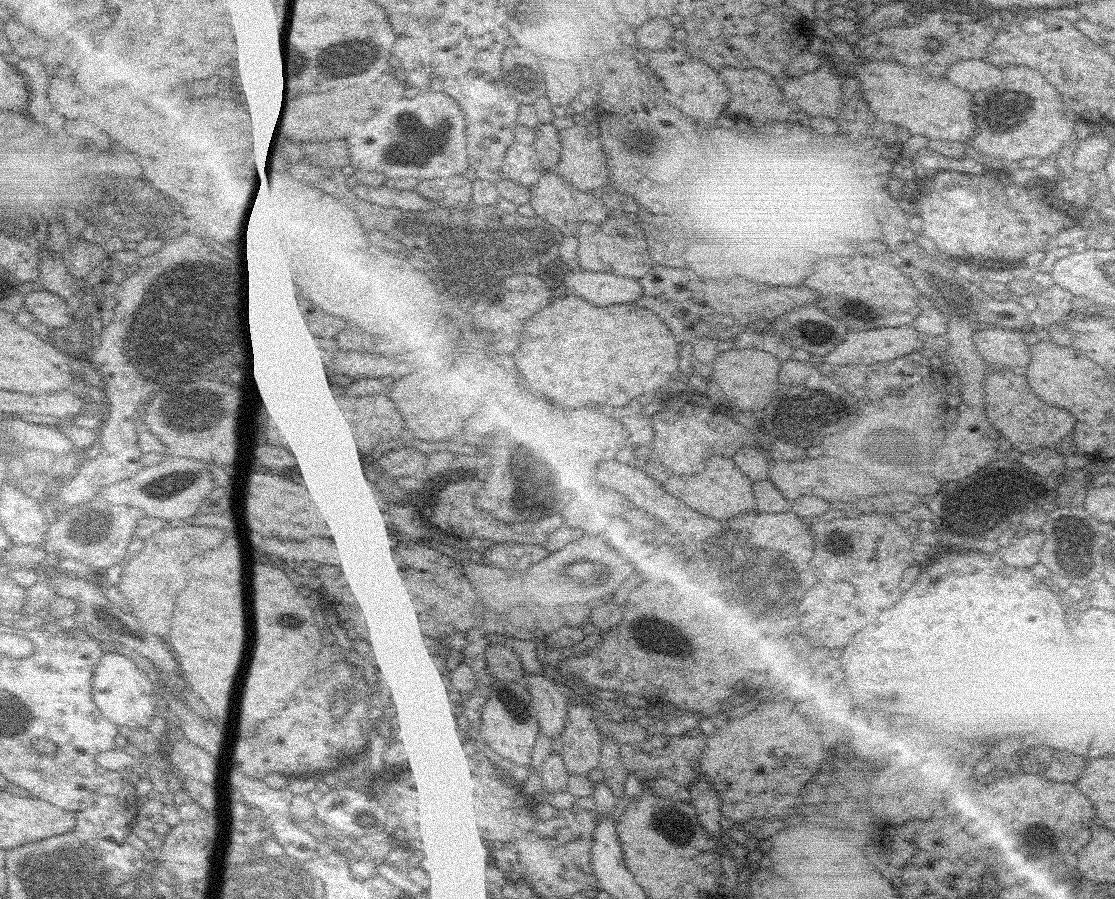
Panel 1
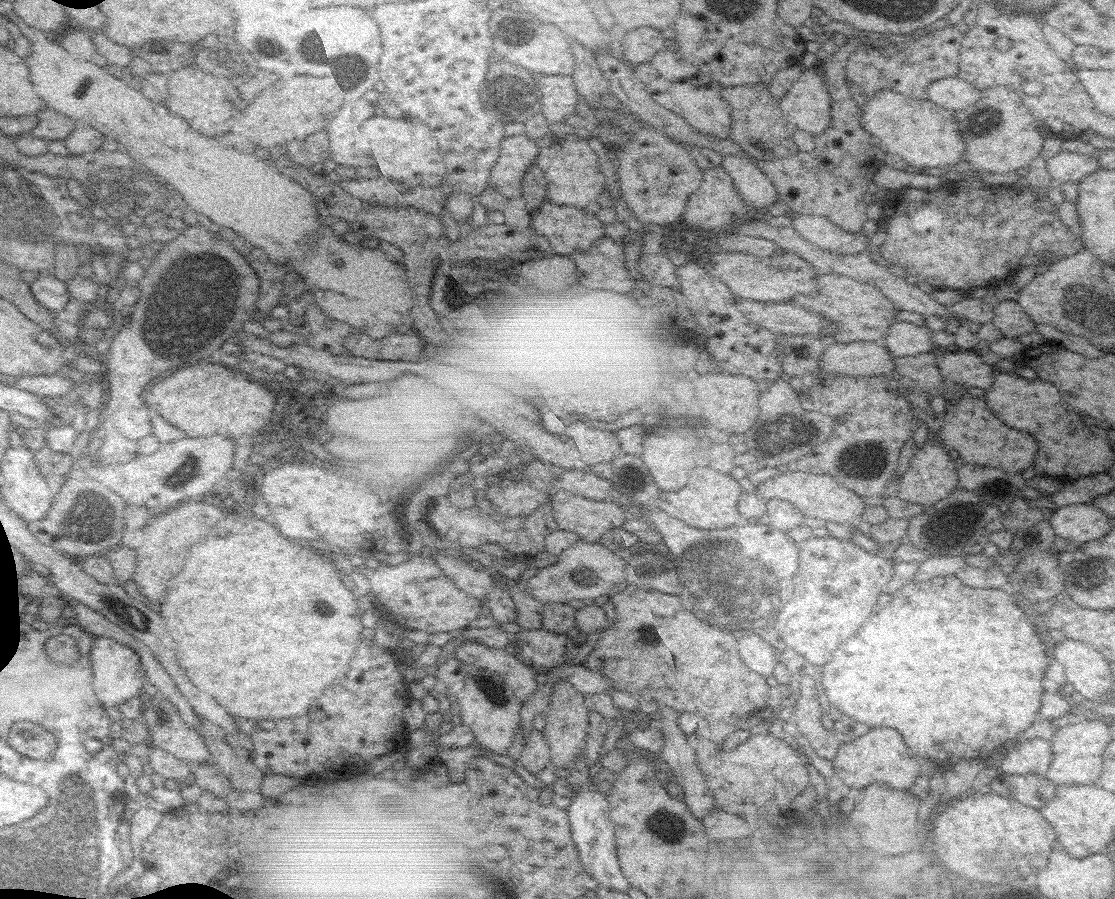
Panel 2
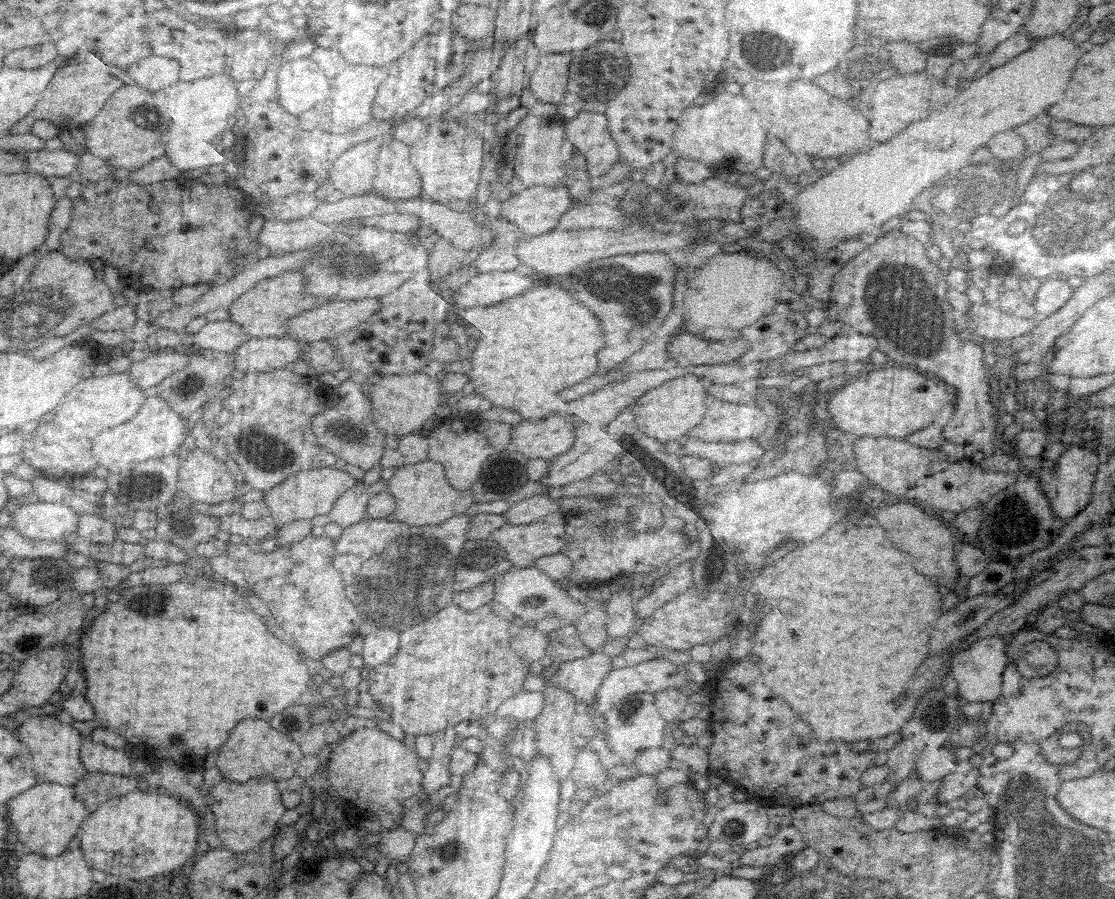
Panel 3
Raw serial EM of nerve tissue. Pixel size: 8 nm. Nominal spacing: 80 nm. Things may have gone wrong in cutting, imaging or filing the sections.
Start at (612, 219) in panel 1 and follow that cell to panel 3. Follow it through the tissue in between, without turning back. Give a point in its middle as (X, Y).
(501, 257)

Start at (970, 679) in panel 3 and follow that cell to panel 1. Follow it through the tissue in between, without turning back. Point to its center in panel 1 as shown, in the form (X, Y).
(125, 695)

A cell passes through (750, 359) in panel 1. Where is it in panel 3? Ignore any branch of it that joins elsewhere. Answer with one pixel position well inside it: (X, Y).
(401, 404)

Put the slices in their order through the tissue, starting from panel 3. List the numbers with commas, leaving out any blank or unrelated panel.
3, 2, 1

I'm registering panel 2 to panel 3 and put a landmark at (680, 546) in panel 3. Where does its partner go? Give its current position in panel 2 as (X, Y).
(437, 523)

